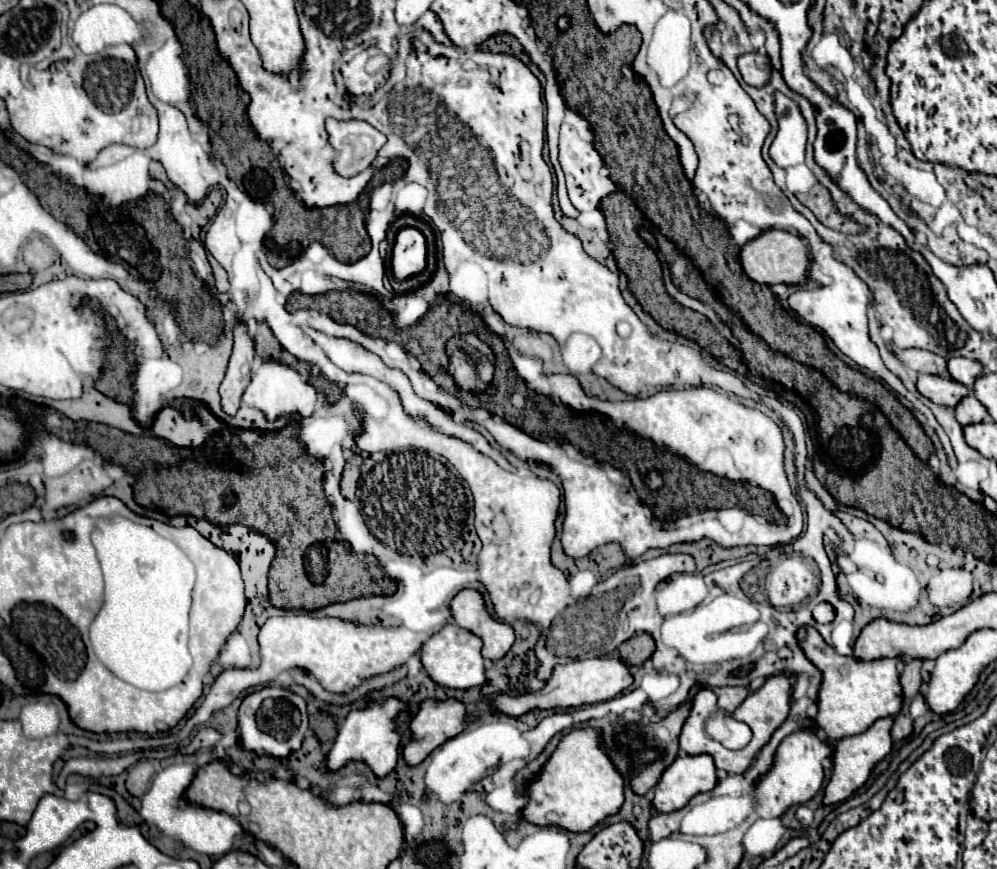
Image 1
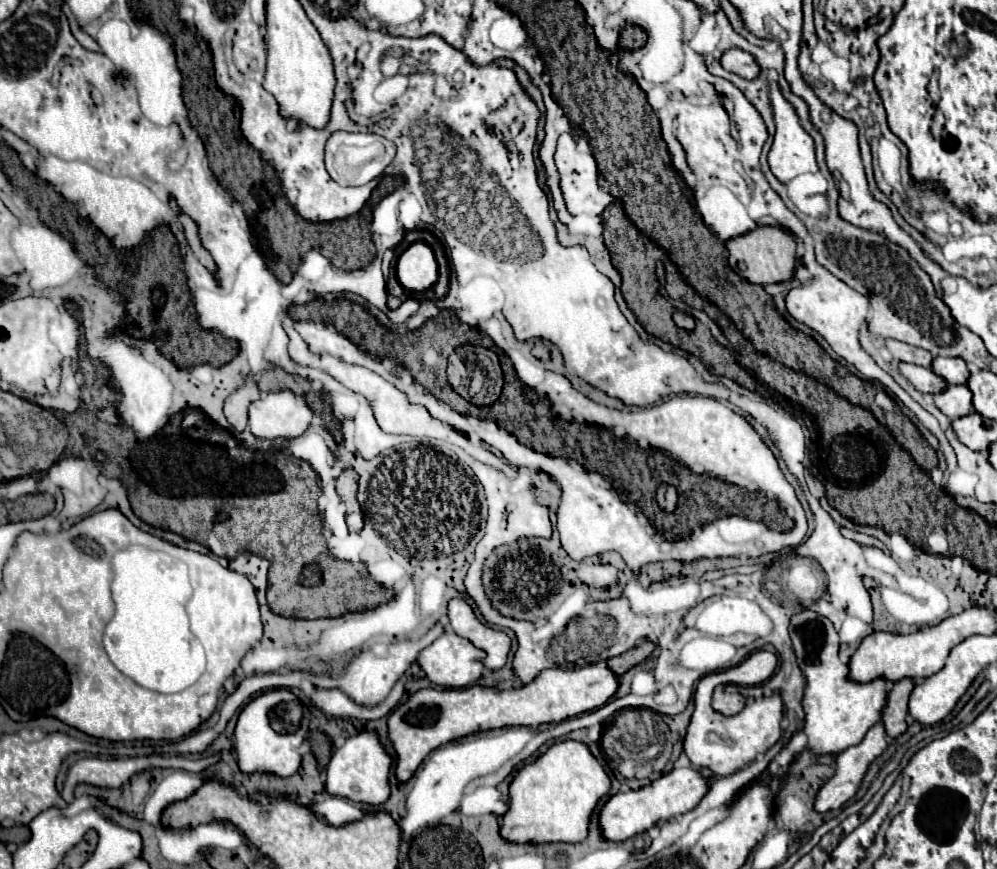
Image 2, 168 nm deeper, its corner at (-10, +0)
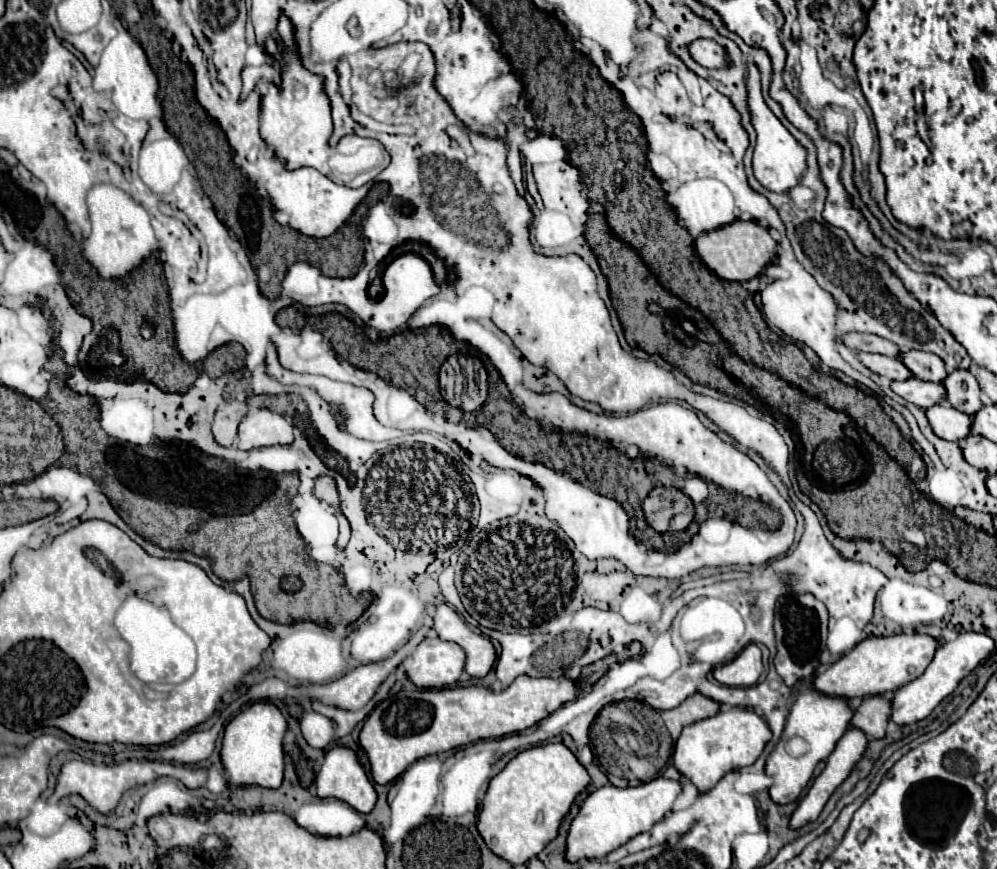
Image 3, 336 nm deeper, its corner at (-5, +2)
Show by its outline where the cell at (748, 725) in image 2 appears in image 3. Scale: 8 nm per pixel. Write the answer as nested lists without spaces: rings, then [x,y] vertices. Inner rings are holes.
[[[732,708],[726,712],[718,712],[712,718],[686,726],[674,746],[672,764],[682,778],[686,778],[690,784],[696,786],[700,794],[704,794],[712,790],[716,782],[730,770],[754,764],[754,760],[762,754],[770,738],[772,732],[764,722],[764,718],[760,718],[752,710]]]

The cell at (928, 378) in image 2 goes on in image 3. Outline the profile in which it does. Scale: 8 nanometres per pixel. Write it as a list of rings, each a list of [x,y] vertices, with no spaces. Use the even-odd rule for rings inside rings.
[[[856,352],[856,356],[870,372],[878,376],[886,376],[890,380],[906,380],[912,376],[910,370],[906,370],[906,366],[898,362],[898,358],[886,358],[882,354],[868,354],[868,352]]]

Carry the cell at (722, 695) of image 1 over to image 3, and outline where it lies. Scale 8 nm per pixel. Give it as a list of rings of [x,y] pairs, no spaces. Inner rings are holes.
[[[694,694],[694,696],[686,698],[680,706],[676,706],[672,710],[664,710],[660,714],[662,714],[662,720],[664,720],[672,740],[676,740],[684,726],[714,716],[718,712],[718,706],[720,706],[718,702],[706,700],[706,696],[702,696],[702,694]]]

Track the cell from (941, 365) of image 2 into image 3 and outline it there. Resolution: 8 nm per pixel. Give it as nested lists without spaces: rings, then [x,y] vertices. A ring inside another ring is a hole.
[[[908,350],[908,352],[900,354],[900,362],[920,380],[942,382],[942,378],[946,378],[944,362],[936,354],[920,352],[920,350]]]

